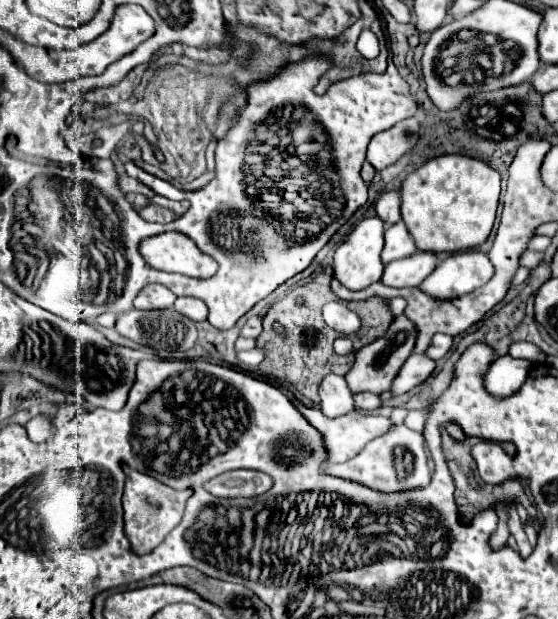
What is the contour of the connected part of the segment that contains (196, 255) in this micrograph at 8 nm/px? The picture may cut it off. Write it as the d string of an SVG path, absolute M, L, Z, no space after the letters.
M164 232L140 242L142 258L156 270L210 278L218 270L218 262L204 254L188 236L180 232Z

